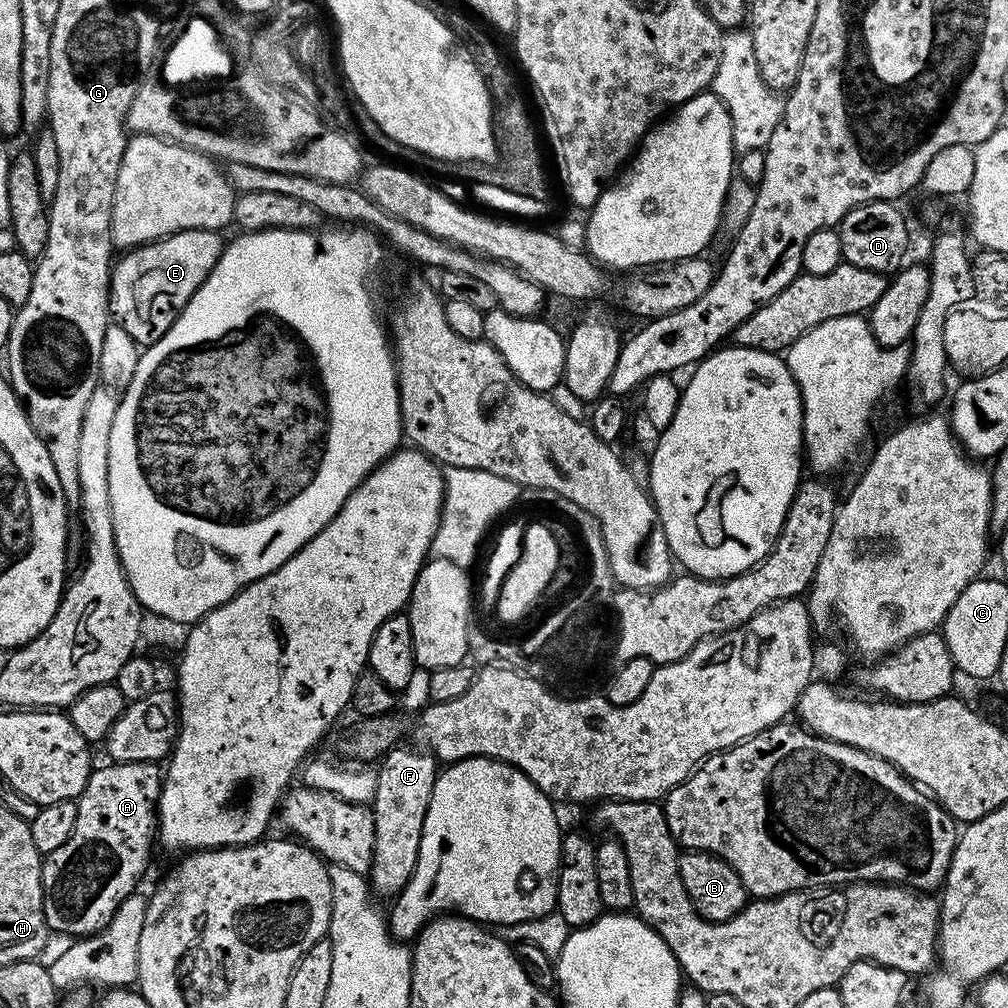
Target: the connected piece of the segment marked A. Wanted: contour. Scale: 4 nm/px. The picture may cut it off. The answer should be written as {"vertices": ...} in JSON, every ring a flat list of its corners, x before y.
{"vertices":[[150,760,133,764,108,762,105,768,97,767,93,771,84,792,76,800,78,822,74,834,70,834,58,850,47,853,40,865,44,913,52,932,61,932,73,938,93,936,107,927,119,904,137,891,136,883,143,878,152,860,152,840,154,844,158,836,161,787,161,765]]}

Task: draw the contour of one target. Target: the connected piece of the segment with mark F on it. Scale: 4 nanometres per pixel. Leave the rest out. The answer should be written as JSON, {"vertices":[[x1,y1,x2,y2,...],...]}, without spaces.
{"vertices":[[393,747,383,757,379,765,381,768,376,772,376,798,370,804,376,831,376,859,372,861,370,887,377,897,399,896,414,874,422,842,422,822,426,822,430,794,434,794,434,782,438,775,435,756,419,747,400,747]]}

